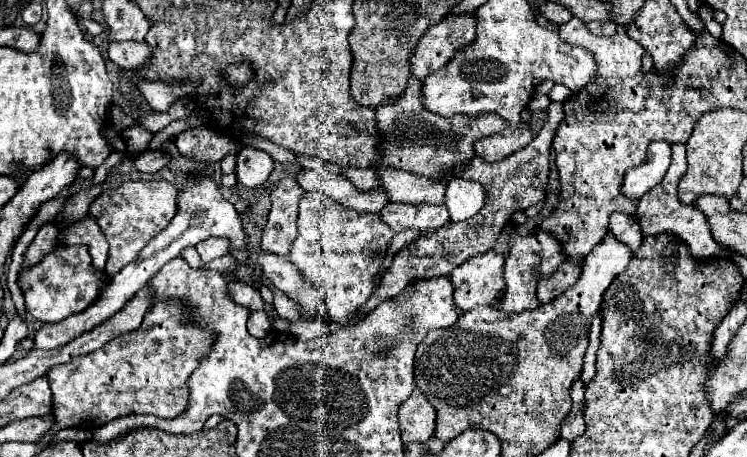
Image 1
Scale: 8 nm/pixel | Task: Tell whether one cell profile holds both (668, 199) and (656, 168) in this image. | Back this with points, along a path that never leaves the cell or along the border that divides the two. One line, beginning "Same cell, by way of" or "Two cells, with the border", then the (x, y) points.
Two cells, with the border (637, 202), (652, 187), (658, 186), (666, 176), (671, 163), (671, 144)

